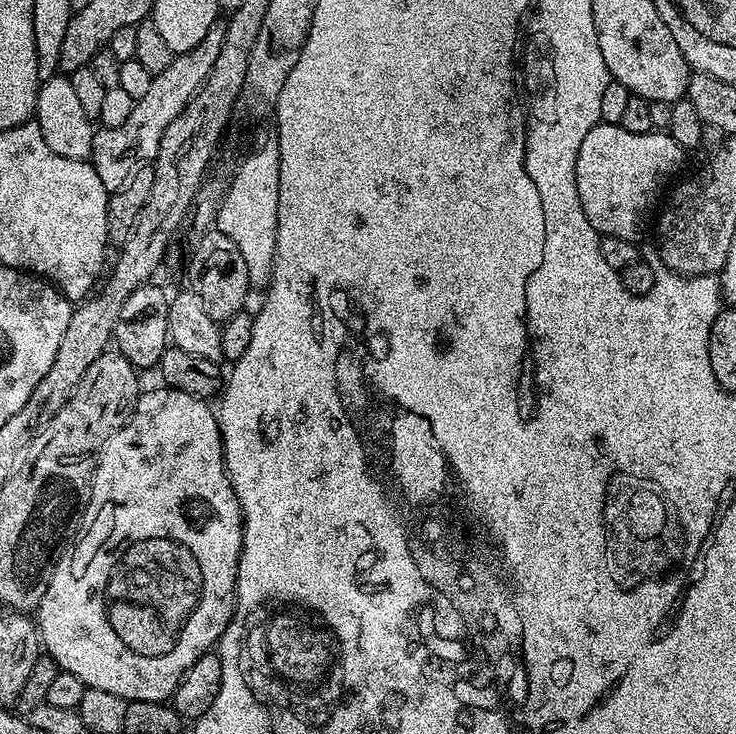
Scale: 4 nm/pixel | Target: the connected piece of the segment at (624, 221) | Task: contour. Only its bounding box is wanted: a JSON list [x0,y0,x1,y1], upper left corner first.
[576,122,686,241]

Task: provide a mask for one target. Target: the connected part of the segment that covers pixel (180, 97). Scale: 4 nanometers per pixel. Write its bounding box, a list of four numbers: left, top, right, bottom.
[90,19,226,194]

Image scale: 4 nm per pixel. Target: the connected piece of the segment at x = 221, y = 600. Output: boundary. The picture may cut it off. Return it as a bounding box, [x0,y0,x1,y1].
[34,387,244,701]

